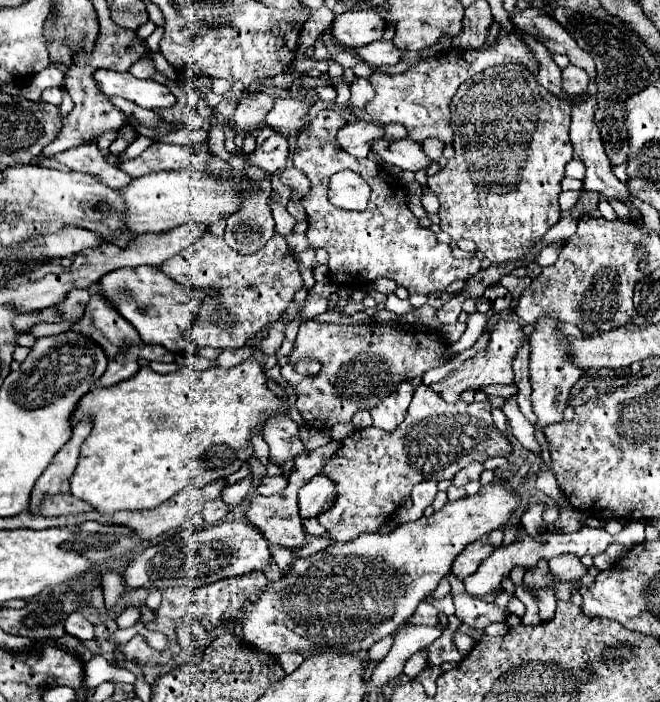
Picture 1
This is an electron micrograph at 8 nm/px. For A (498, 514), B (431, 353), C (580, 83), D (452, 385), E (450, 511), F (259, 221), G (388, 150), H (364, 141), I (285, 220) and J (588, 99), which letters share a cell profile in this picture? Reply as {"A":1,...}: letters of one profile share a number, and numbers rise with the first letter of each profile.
{"A":1,"B":2,"C":3,"D":4,"E":1,"F":5,"G":6,"H":7,"I":8,"J":9}

